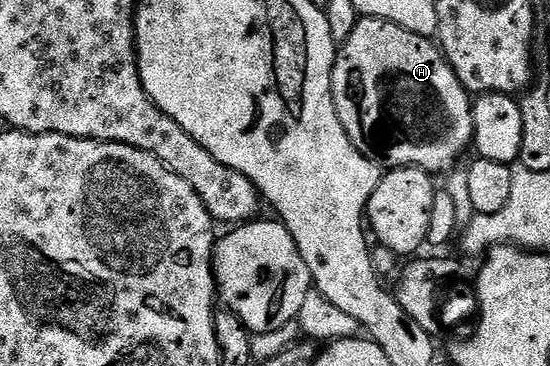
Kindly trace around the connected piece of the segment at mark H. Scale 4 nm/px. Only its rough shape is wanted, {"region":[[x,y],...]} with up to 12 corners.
{"region":[[361,17],[332,102],[388,169],[447,174],[473,98],[435,40]]}

